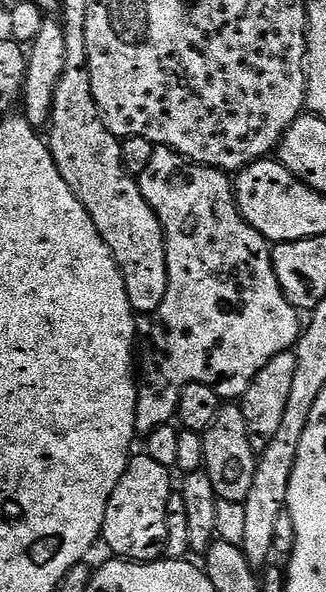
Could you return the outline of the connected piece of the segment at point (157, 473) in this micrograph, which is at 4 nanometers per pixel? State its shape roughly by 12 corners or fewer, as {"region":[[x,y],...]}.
{"region":[[135,454],[112,489],[100,539],[153,563],[166,549],[171,468]]}

